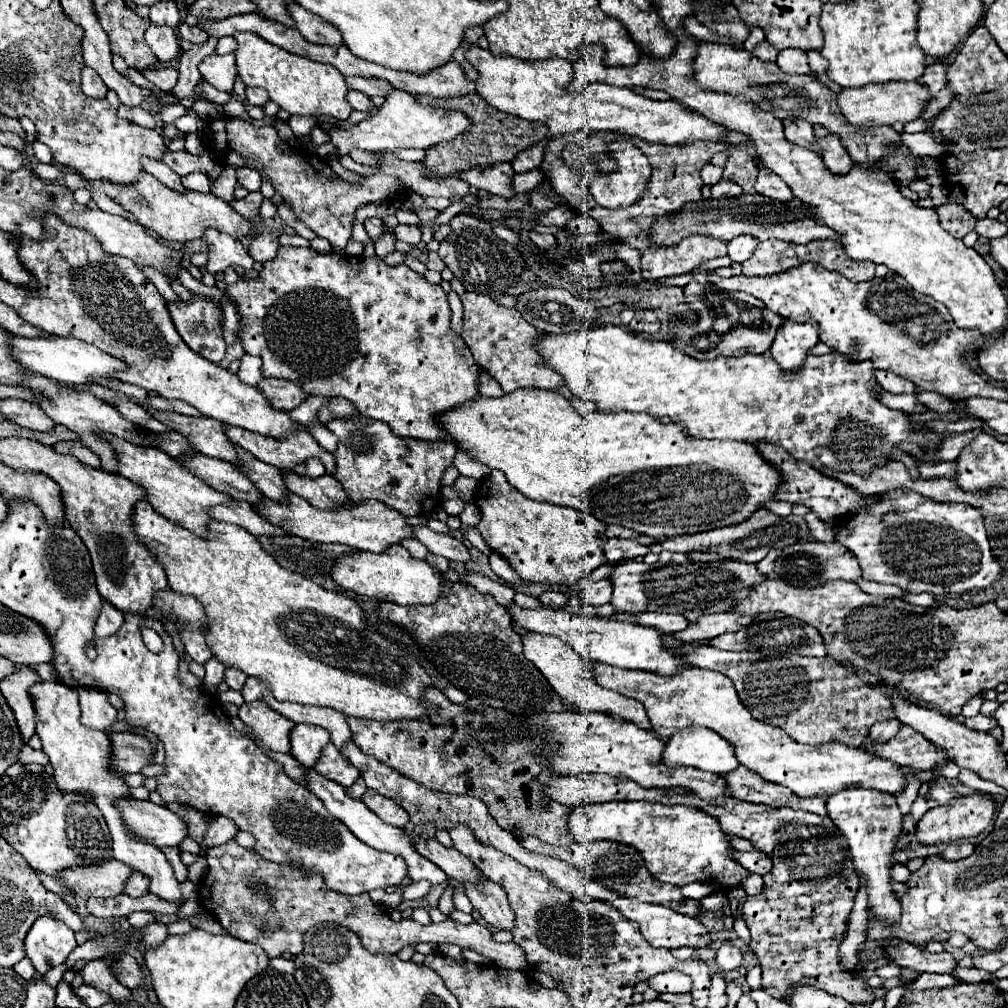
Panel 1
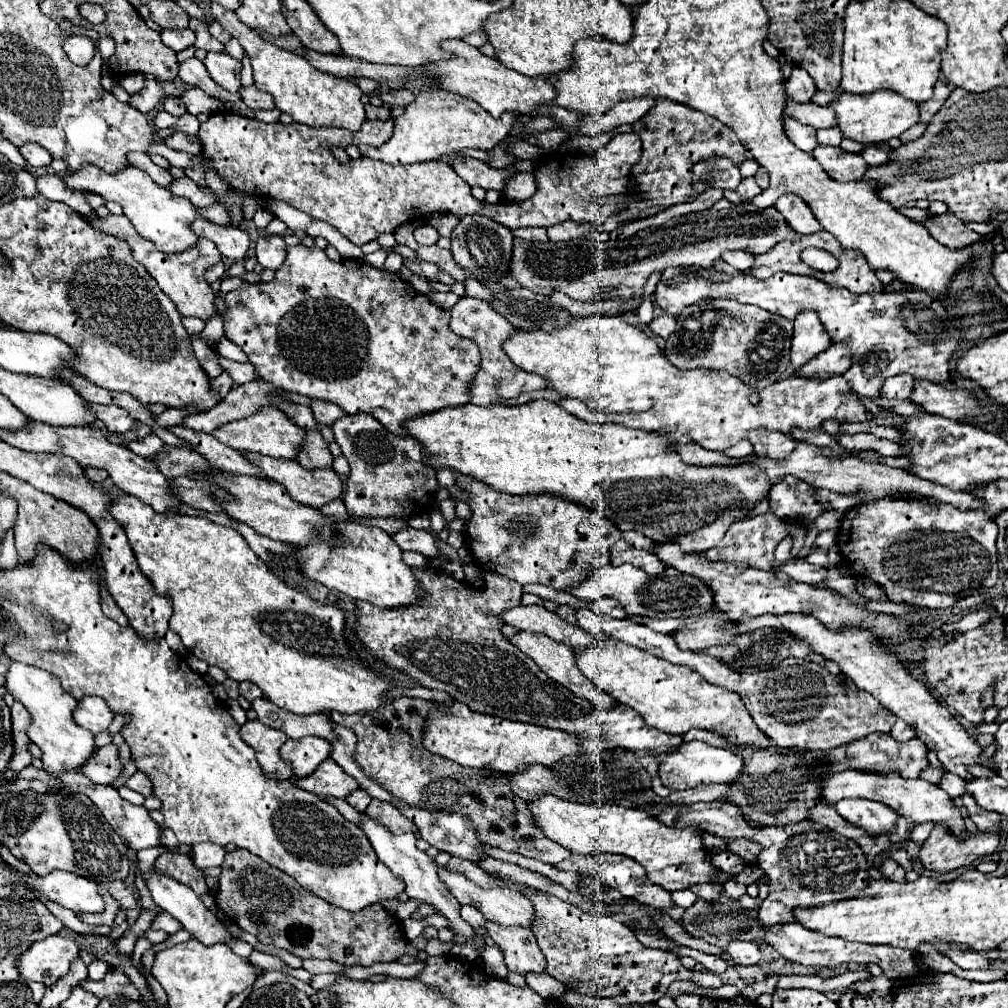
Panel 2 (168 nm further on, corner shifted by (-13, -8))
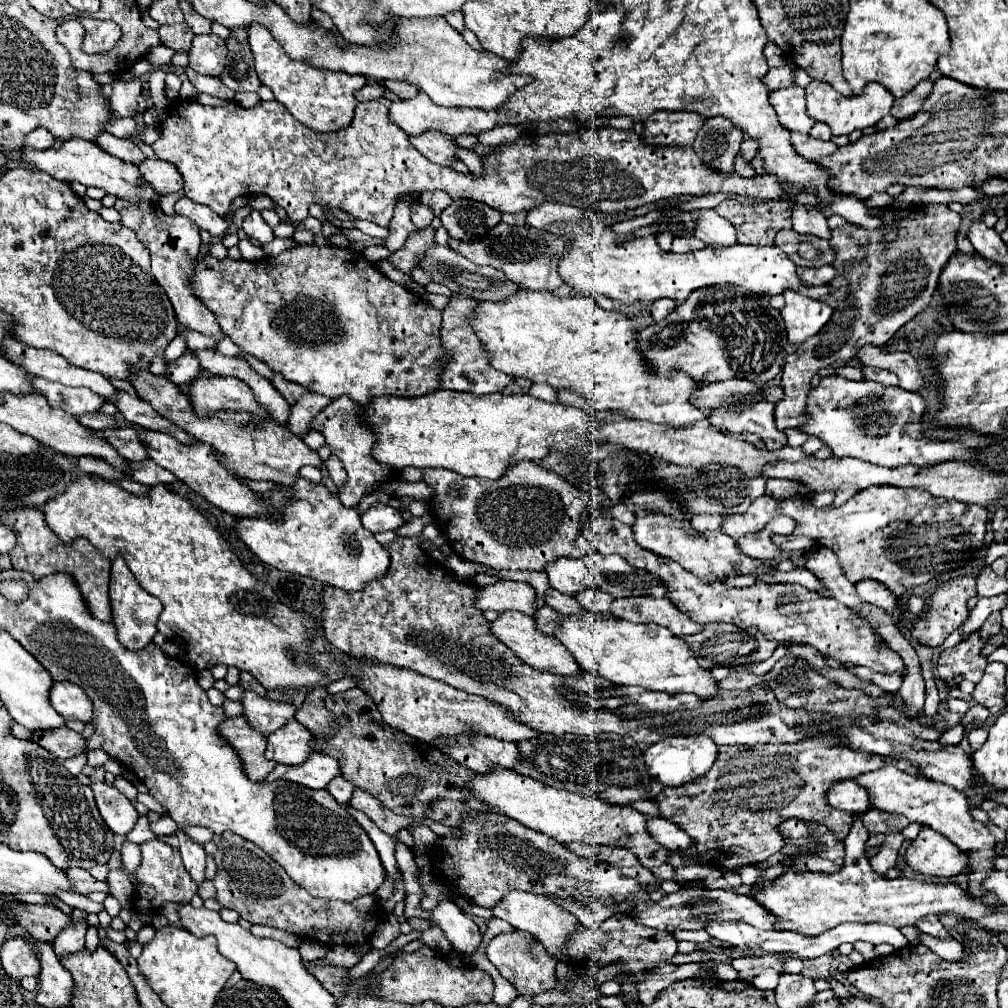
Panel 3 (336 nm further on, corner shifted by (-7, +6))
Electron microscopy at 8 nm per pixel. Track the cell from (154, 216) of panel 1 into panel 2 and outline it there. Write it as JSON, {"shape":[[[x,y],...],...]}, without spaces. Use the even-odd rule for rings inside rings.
{"shape":[[[84,165],[82,169],[66,175],[64,185],[70,191],[96,193],[96,195],[104,197],[106,201],[120,203],[124,213],[136,227],[136,231],[144,239],[152,241],[160,251],[170,251],[170,253],[184,251],[186,247],[194,245],[194,241],[198,239],[194,235],[194,231],[190,231],[190,221],[200,217],[196,207],[192,203],[188,203],[186,199],[178,199],[178,197],[170,195],[170,191],[166,191],[164,187],[158,187],[150,179],[150,175],[146,175],[144,171],[140,171],[136,167],[124,167],[118,173],[106,173],[94,165]]]}

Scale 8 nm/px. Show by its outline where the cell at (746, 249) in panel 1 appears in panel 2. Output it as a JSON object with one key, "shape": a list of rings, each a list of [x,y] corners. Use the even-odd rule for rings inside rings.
{"shape":[[[724,251],[722,259],[740,271],[750,271],[750,267],[754,265],[754,255],[748,251]]]}

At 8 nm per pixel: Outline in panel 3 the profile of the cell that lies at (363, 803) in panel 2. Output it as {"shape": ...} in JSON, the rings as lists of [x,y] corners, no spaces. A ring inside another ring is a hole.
{"shape":[[[342,775],[334,777],[334,779],[328,783],[328,787],[326,787],[326,791],[328,791],[340,805],[346,805],[346,803],[350,801],[354,789],[356,789],[356,787],[354,787],[350,781],[346,781]]]}

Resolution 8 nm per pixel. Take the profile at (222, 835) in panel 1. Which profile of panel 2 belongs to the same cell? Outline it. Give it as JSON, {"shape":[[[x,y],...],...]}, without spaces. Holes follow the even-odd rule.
{"shape":[[[196,843],[196,845],[192,845],[190,859],[196,869],[204,871],[208,867],[218,867],[222,863],[224,855],[226,855],[224,847],[218,847],[214,843]]]}

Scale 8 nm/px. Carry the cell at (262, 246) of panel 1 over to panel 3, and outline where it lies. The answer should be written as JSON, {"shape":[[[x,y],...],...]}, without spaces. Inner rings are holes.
{"shape":[[[252,211],[244,223],[242,223],[242,229],[246,231],[246,235],[254,241],[258,241],[260,245],[266,245],[270,241],[274,241],[274,231],[272,227],[262,219],[262,215],[258,211]]]}

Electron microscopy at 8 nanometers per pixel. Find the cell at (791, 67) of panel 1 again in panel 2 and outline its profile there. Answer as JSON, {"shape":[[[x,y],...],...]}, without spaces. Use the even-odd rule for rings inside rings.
{"shape":[[[794,67],[792,75],[786,81],[786,99],[792,99],[796,103],[806,103],[812,99],[814,93],[816,93],[816,87],[810,75],[802,71],[802,67]]]}

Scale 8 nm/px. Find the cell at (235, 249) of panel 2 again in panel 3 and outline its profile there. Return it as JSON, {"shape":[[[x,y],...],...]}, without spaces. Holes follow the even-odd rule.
{"shape":[[[182,197],[182,199],[176,201],[174,209],[176,209],[178,215],[188,217],[188,219],[194,221],[200,229],[208,231],[214,239],[222,239],[224,235],[228,235],[230,223],[228,223],[224,217],[220,217],[218,213],[214,213],[212,209],[208,209],[206,205],[200,205],[200,203],[190,201],[188,197]]]}

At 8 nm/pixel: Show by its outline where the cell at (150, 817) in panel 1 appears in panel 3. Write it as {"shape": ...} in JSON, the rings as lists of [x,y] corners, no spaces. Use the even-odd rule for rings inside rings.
{"shape":[[[92,781],[90,789],[94,791],[98,811],[106,825],[118,835],[126,835],[128,831],[132,831],[140,815],[130,799],[126,799],[126,795],[122,795],[114,785],[108,785],[106,781]]]}

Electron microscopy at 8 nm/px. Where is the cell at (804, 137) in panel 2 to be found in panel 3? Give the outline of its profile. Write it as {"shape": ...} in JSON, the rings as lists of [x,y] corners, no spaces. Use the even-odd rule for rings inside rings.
{"shape":[[[794,85],[788,89],[778,89],[770,93],[770,103],[778,113],[778,121],[788,131],[808,133],[816,121],[806,113],[806,93],[802,87]]]}

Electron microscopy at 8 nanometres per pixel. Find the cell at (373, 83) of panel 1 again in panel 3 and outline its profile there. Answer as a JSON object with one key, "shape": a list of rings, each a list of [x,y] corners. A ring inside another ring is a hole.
{"shape":[[[386,81],[386,83],[384,83],[384,87],[386,87],[386,89],[390,89],[392,93],[396,93],[400,99],[410,99],[410,97],[414,97],[414,95],[418,93],[418,89],[416,89],[416,87],[412,87],[412,85],[408,85],[408,83]]]}

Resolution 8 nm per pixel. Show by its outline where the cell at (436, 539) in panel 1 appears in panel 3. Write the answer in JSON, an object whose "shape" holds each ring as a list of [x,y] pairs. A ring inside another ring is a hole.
{"shape":[[[374,503],[364,515],[362,515],[362,525],[370,529],[372,533],[382,533],[382,531],[396,531],[402,527],[406,521],[402,513],[390,505]]]}

